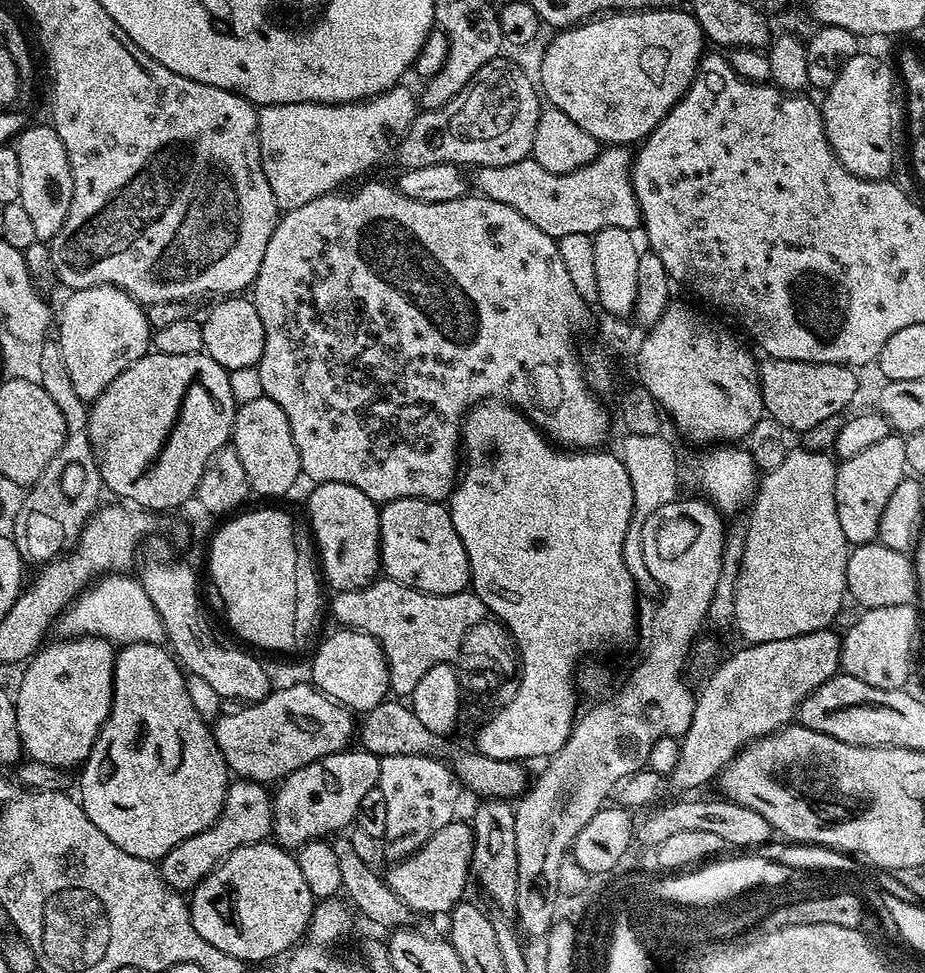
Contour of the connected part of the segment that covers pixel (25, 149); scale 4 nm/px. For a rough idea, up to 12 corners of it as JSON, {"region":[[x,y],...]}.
{"region":[[55,128],[14,140],[34,234],[62,230],[74,194],[66,146]]}

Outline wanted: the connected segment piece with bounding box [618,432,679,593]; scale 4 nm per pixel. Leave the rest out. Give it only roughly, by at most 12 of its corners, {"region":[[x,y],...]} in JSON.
{"region":[[624,436],[618,455],[630,474],[632,512],[622,556],[641,593],[642,527],[678,492],[678,460],[663,437]]}

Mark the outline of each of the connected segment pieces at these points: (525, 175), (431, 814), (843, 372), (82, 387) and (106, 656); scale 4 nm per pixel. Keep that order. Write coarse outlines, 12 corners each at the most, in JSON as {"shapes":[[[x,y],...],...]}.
{"shapes":[[[633,153],[477,167],[479,195],[554,238],[635,229]],[[435,755],[380,757],[388,852],[411,855],[457,815]],[[765,359],[764,411],[803,434],[856,396],[847,364]],[[113,284],[73,289],[56,341],[91,402],[147,353],[145,307]],[[45,643],[14,692],[23,751],[64,770],[110,714],[117,649]]]}

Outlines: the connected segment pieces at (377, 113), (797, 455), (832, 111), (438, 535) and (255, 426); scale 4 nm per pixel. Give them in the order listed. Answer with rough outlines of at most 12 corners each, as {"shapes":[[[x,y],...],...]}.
{"shapes":[[[397,86],[352,104],[269,104],[260,161],[277,209],[389,155],[418,115]],[[837,465],[757,483],[735,579],[747,643],[825,629],[847,595]],[[861,51],[823,93],[828,145],[867,180],[892,168],[891,72]],[[447,507],[380,508],[387,579],[439,596],[472,578]],[[268,396],[237,407],[230,444],[248,487],[301,479],[288,416]]]}

